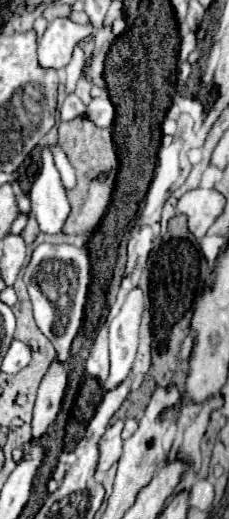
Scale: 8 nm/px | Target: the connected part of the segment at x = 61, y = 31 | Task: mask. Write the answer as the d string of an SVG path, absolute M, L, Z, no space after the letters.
M69 18L53 20L39 42L39 64L55 70L65 68L71 60L73 48L83 40L83 36L92 32L93 25L90 22L79 25Z

